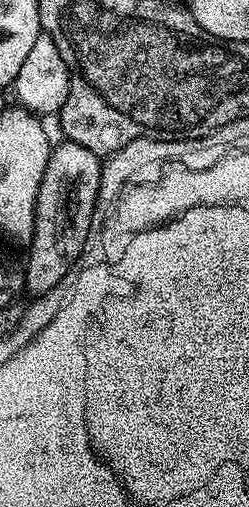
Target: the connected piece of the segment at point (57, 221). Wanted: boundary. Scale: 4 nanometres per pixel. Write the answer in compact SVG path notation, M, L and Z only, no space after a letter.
M63 141L60 144L52 150L45 165L45 177L41 177L34 203L35 232L25 266L25 287L32 296L54 291L66 280L71 266L83 251L89 225L97 219L95 198L99 195L99 182L103 179L103 171L99 168L100 156L76 143Z

